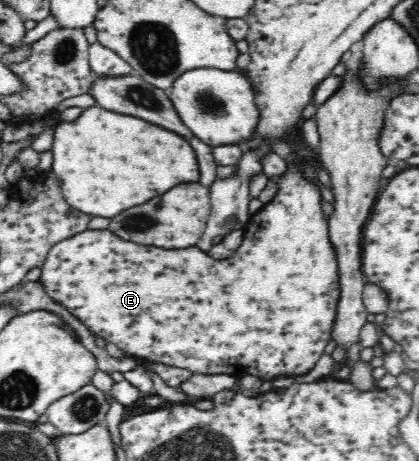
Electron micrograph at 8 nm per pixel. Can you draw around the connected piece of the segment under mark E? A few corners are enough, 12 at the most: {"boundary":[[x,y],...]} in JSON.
{"boundary":[[288,165],[234,258],[89,229],[39,281],[100,338],[267,385],[314,368],[337,258]]}

